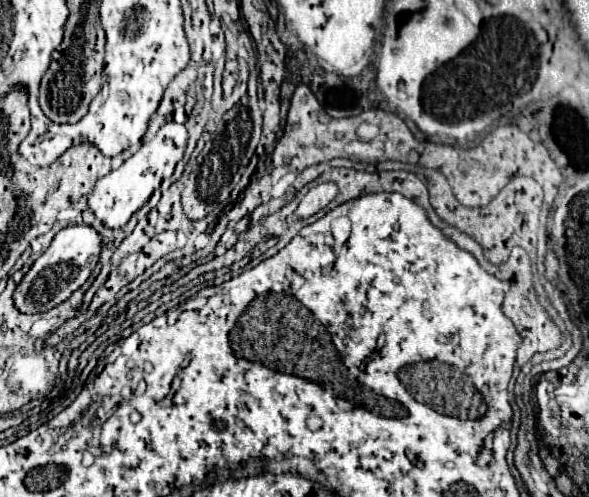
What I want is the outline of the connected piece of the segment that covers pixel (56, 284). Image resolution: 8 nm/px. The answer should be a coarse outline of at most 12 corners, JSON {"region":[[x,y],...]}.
{"region":[[67,226],[13,292],[23,314],[65,302],[91,276],[101,238]]}

